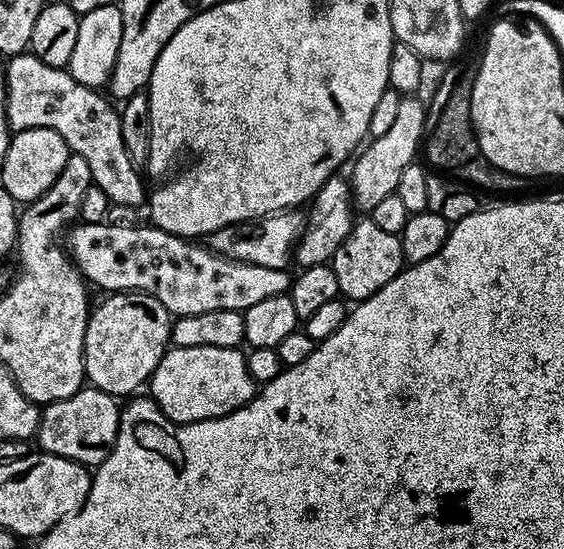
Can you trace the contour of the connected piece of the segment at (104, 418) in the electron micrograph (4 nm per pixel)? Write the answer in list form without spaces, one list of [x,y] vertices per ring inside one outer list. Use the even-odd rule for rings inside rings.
[[[79,388],[70,398],[43,405],[34,437],[39,451],[77,460],[85,466],[98,466],[112,453],[118,438],[121,401],[100,388]]]

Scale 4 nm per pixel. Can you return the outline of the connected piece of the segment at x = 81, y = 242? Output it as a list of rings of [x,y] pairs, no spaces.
[[[79,224],[67,231],[64,246],[87,283],[110,294],[148,293],[178,318],[218,310],[241,312],[265,298],[285,295],[294,282],[287,269],[273,270],[227,260],[205,245],[194,244],[160,228]]]

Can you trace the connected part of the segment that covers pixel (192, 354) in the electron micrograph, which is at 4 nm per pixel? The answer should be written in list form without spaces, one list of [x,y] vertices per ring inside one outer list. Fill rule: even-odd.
[[[222,346],[169,347],[150,381],[151,399],[155,400],[167,420],[189,424],[228,416],[248,403],[258,391],[248,369],[248,357],[240,348]]]

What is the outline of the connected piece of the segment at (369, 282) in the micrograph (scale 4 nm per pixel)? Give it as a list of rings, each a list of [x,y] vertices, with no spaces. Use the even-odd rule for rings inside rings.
[[[364,218],[361,224],[360,221],[353,223],[349,236],[338,246],[330,263],[334,278],[338,278],[340,296],[352,302],[368,300],[378,294],[378,290],[382,290],[386,282],[393,280],[406,267],[401,237],[385,225],[383,228],[382,225],[375,224],[372,218]]]

